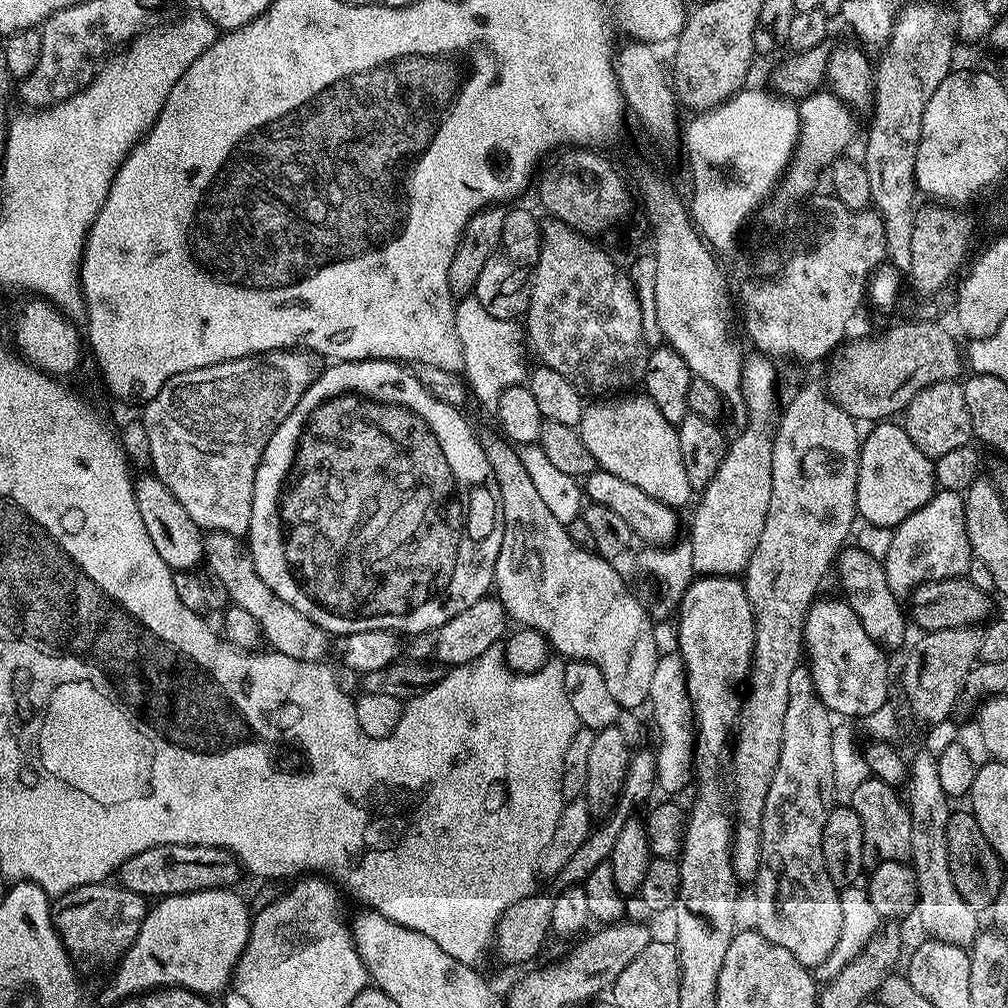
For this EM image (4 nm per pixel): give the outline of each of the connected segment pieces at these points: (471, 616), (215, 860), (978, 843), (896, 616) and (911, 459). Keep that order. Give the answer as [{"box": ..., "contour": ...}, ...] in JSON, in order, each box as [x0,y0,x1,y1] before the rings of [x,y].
[{"box":[411,599,510,666],"contour":[[[499,599],[479,600],[474,602],[474,606],[470,606],[470,610],[462,610],[462,614],[450,618],[450,622],[442,622],[442,626],[438,626],[432,632],[415,633],[413,640],[416,641],[412,644],[411,659],[435,661],[441,666],[469,664],[474,662],[474,658],[486,654],[486,650],[497,647],[505,639],[509,631],[508,624],[510,625],[508,611]]]},{"box":[118,844,242,898],"contour":[[[167,844],[150,846],[134,858],[126,858],[118,873],[118,883],[126,890],[145,898],[181,896],[187,892],[201,892],[211,888],[232,888],[242,877],[239,860],[225,848],[194,846],[193,844]]]},{"box":[946,811,1006,910],"contour":[[[953,811],[946,822],[946,854],[950,862],[950,878],[954,878],[954,886],[958,894],[977,910],[991,909],[993,902],[998,898],[1000,888],[1006,882],[1005,865],[986,842],[986,834],[982,834],[982,826],[973,818],[971,811]]]},{"box":[834,546,910,650],"contour":[[[845,546],[840,549],[840,555],[834,561],[834,576],[840,579],[840,588],[843,599],[858,614],[858,622],[862,622],[862,630],[874,638],[874,642],[885,650],[891,648],[905,647],[904,635],[910,629],[909,621],[906,619],[906,612],[900,609],[901,597],[890,590],[886,582],[886,570],[879,559],[876,560],[864,548],[851,548]]]},{"box":[856,422,936,529],"contour":[[[880,422],[863,437],[860,445],[860,463],[856,470],[856,511],[861,521],[873,524],[876,528],[895,529],[896,525],[902,523],[914,510],[926,506],[930,498],[936,495],[936,475],[934,474],[934,463],[906,434],[906,430],[896,422]]]}]

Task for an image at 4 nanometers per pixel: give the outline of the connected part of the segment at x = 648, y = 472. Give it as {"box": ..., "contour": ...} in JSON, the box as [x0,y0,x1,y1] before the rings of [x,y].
{"box":[577,394,694,508],"contour":[[[632,394],[606,396],[587,403],[577,432],[594,455],[599,469],[633,483],[666,505],[682,508],[694,494],[694,489],[686,476],[677,427],[666,421],[646,394]]]}

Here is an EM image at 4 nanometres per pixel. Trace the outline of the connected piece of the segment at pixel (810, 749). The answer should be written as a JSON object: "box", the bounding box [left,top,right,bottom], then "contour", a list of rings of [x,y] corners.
{"box":[754,666,842,969],"contour":[[[806,666],[790,674],[790,695],[786,706],[786,718],[782,718],[782,750],[778,754],[778,766],[774,766],[774,778],[770,778],[770,790],[766,790],[766,806],[762,814],[762,838],[760,839],[760,869],[754,881],[756,887],[755,931],[762,933],[774,946],[790,950],[794,958],[805,968],[815,969],[834,950],[838,934],[842,934],[842,902],[838,886],[829,878],[822,862],[822,826],[833,807],[834,758],[831,754],[834,720],[828,707],[818,698],[812,671]]]}

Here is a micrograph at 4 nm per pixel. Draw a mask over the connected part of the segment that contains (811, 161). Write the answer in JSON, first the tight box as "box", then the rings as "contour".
{"box":[783,90,858,192],"contour":[[[817,90],[803,97],[797,105],[799,110],[799,142],[793,153],[791,163],[783,176],[788,179],[788,188],[784,192],[806,192],[812,186],[812,180],[821,178],[824,171],[831,167],[836,157],[848,150],[856,136],[858,122],[855,111],[840,98],[827,90]]]}

